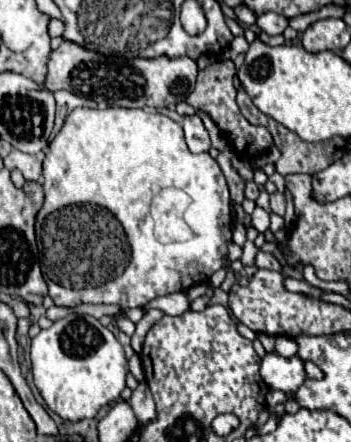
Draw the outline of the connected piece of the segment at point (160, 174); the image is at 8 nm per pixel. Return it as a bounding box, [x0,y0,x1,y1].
[36,106,232,308]

